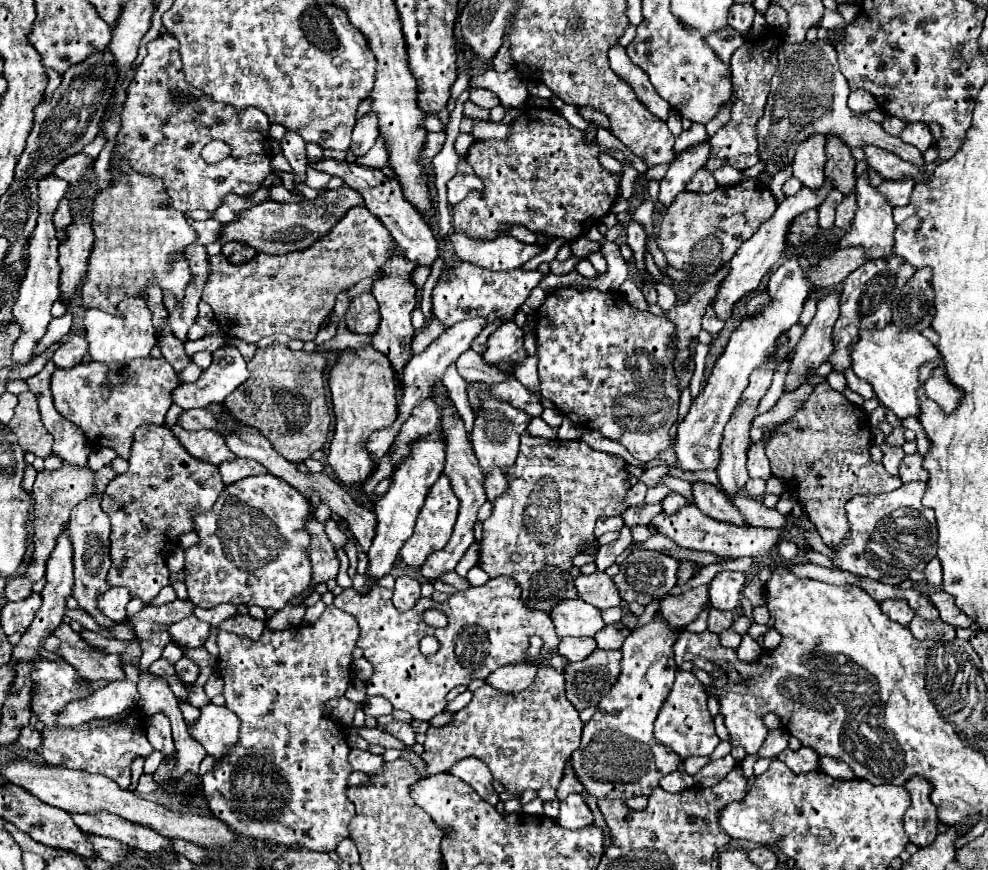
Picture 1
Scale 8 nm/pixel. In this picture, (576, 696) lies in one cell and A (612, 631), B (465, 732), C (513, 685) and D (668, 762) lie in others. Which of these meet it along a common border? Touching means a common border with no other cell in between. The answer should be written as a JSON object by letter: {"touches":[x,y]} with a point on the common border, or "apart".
{"A":{"touches":[609,648]},"B":{"touches":[567,696]},"C":"apart","D":{"touches":[616,681]}}

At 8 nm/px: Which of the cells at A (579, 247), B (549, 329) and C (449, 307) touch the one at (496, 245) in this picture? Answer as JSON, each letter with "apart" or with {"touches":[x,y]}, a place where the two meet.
{"A":"apart","B":"apart","C":{"touches":[488,267]}}

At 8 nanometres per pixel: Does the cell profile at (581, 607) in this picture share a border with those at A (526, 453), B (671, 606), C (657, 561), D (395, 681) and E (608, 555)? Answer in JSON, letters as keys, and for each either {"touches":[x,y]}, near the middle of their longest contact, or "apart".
{"A":{"touches":[563,600]},"B":"apart","C":"apart","D":{"touches":[554,626]},"E":"apart"}

